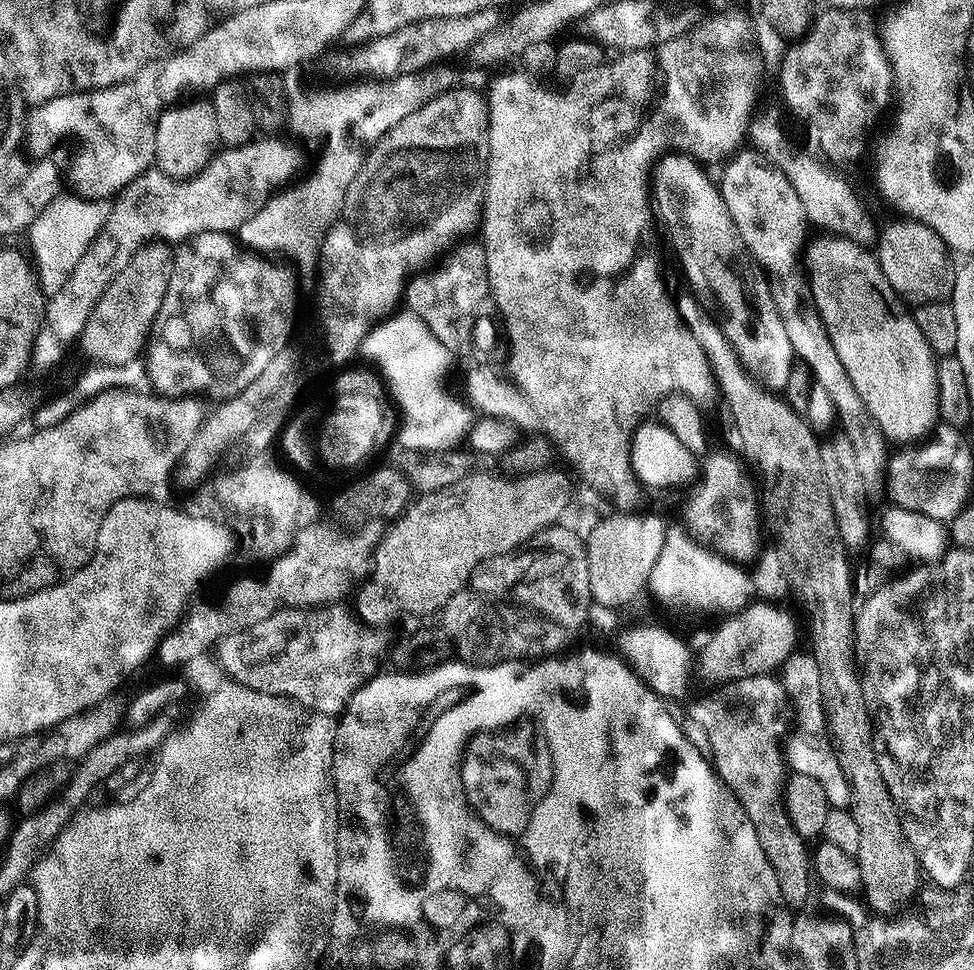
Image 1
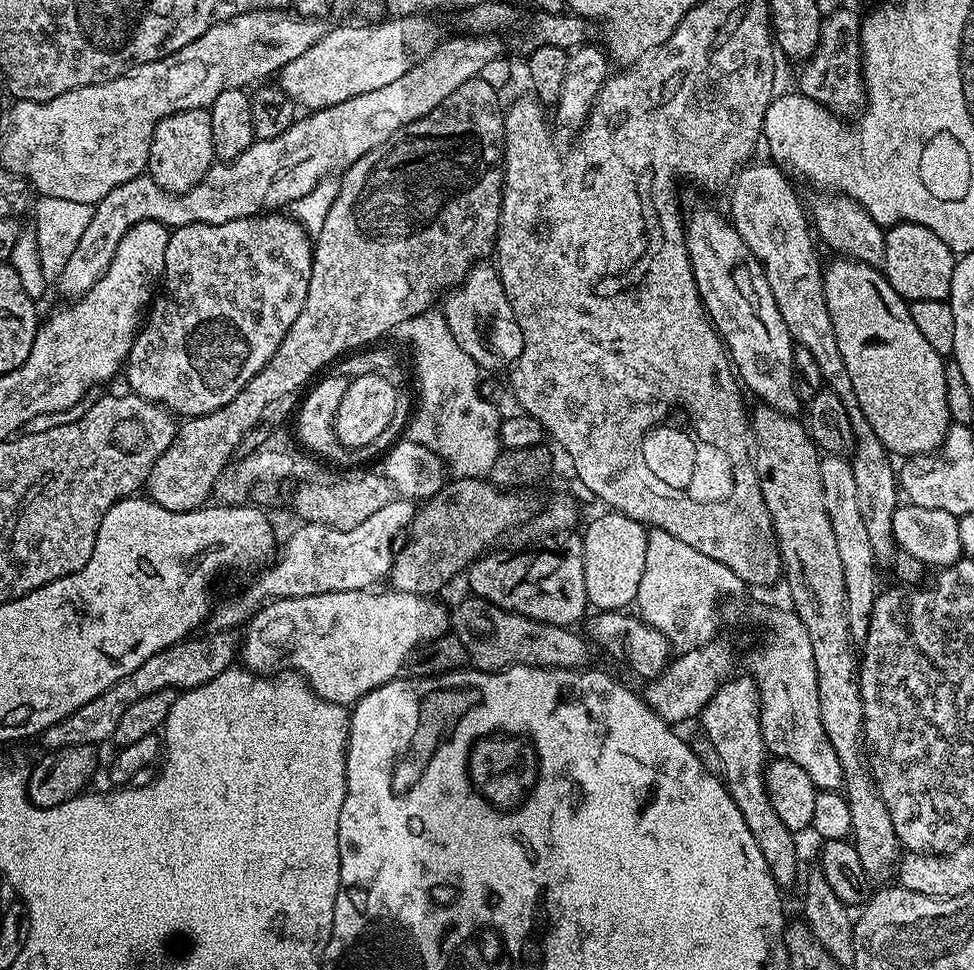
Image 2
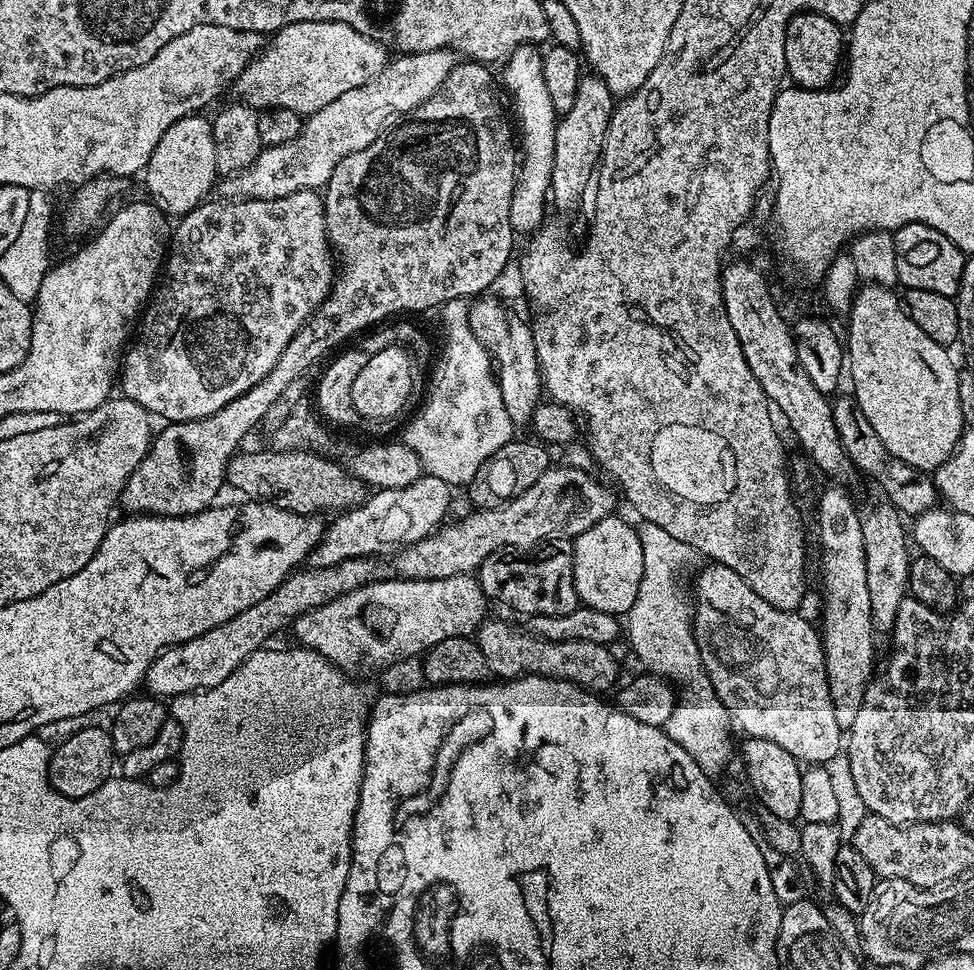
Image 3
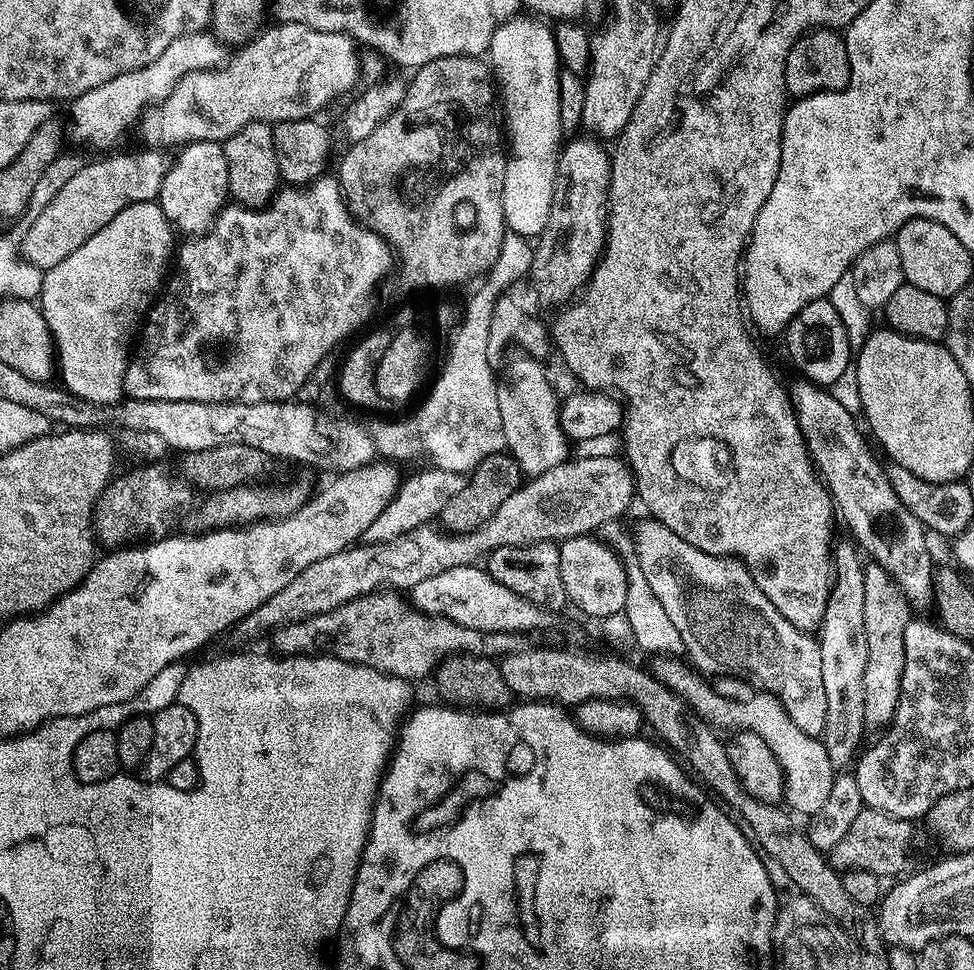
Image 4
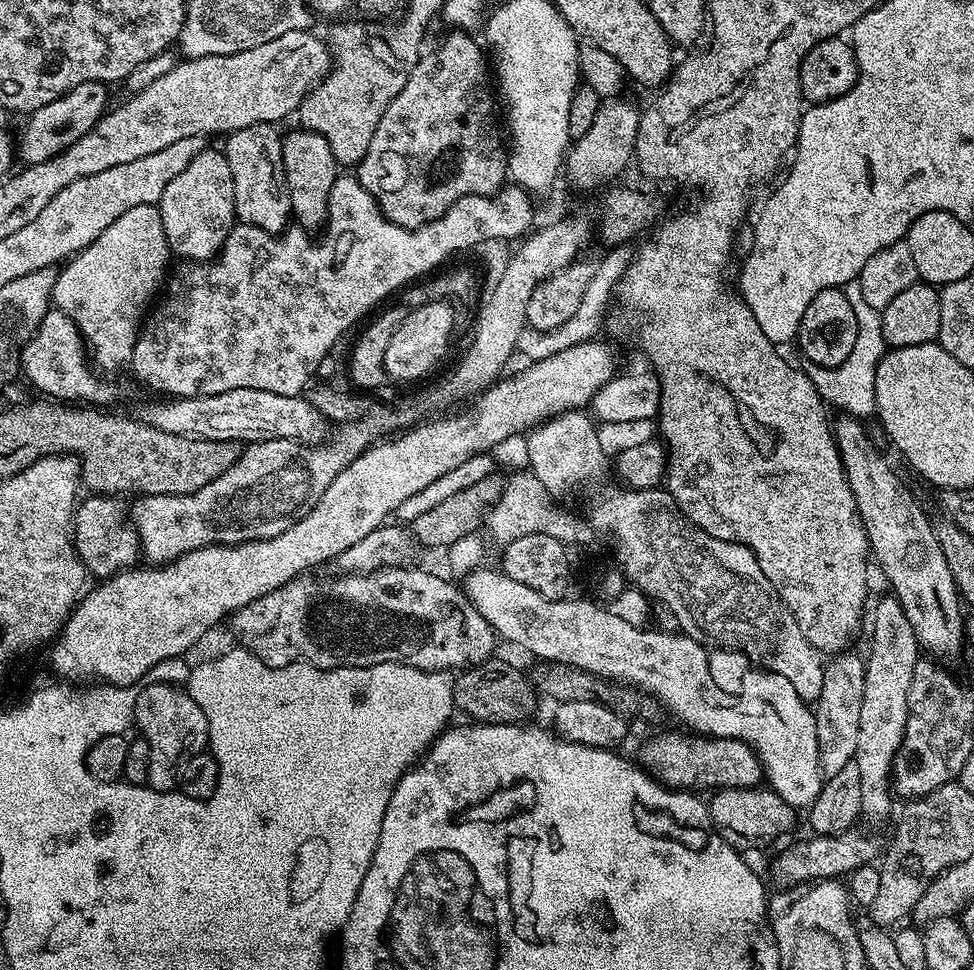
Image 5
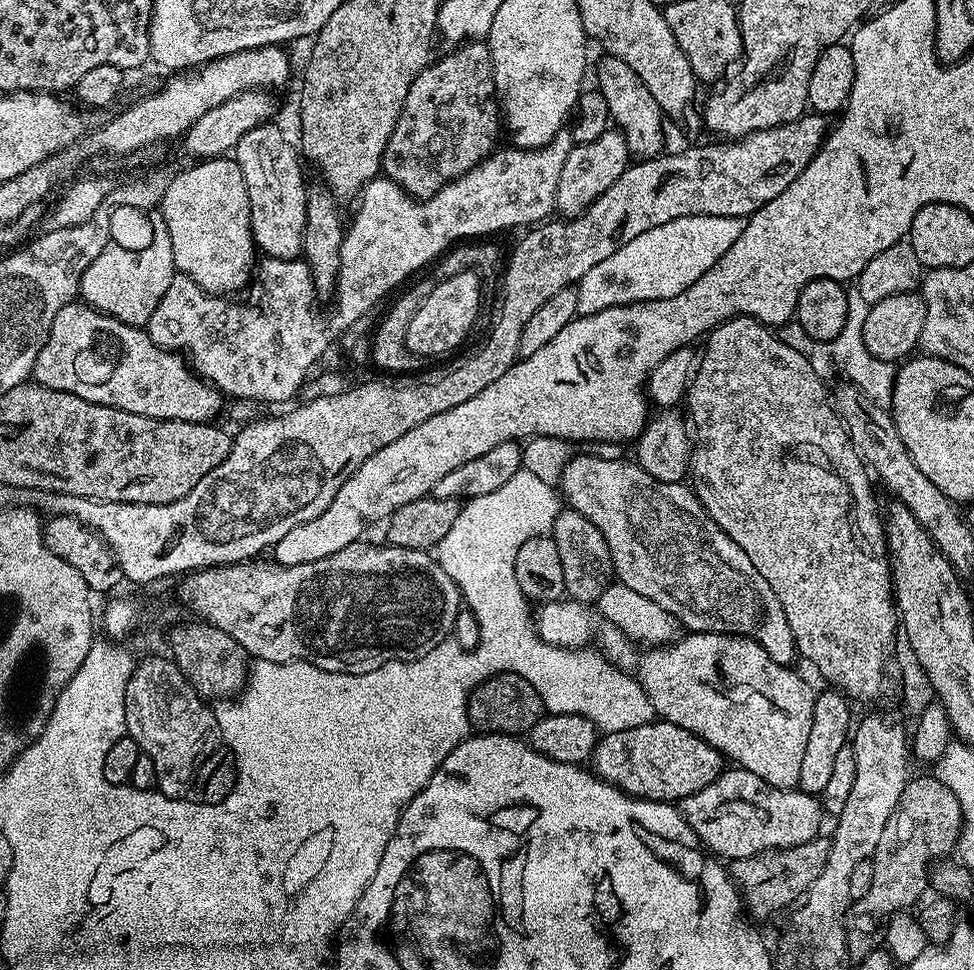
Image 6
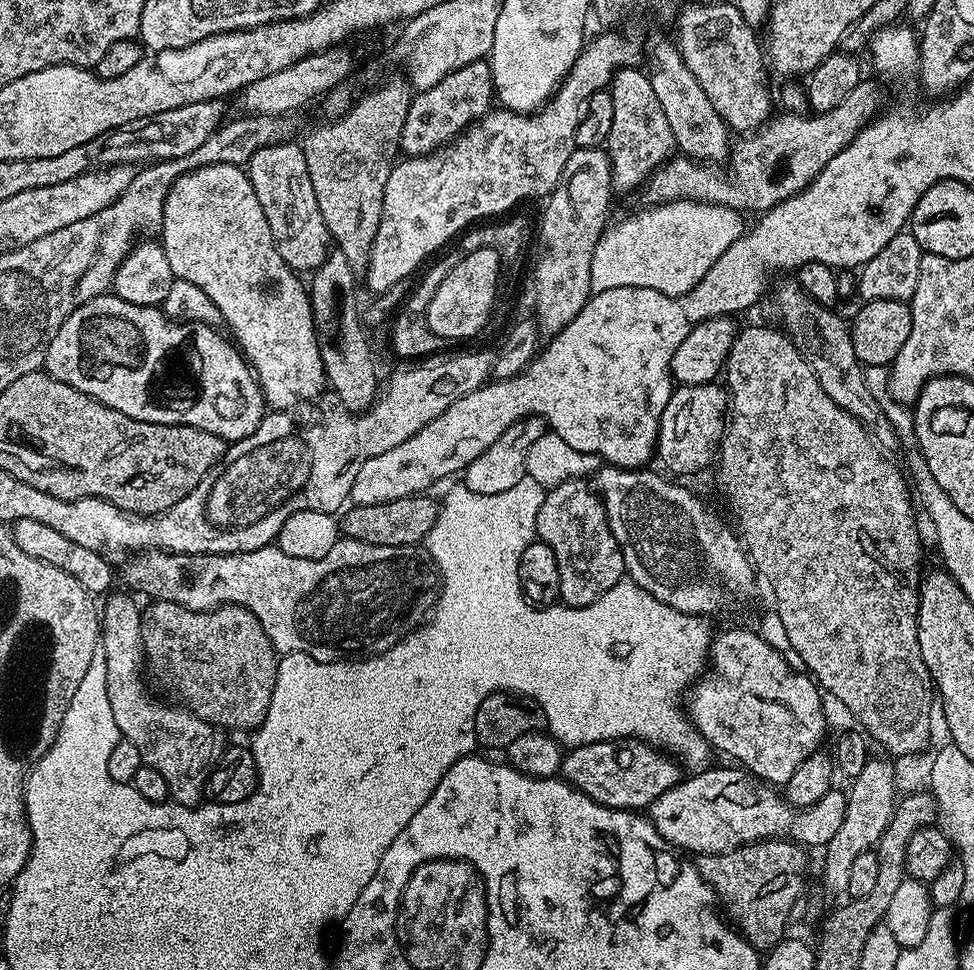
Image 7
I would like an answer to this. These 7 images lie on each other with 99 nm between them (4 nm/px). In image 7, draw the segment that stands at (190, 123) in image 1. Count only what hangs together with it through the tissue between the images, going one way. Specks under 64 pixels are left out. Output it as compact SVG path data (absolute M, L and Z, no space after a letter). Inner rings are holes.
M207 164L179 176L166 200L158 236L161 236L159 239L173 277L189 280L201 288L210 302L218 306L221 321L232 327L231 335L259 380L265 401L273 409L292 410L299 396L316 396L326 388L324 363L316 342L316 324L312 320L312 299L308 296L308 288L285 262L282 254L278 254L274 234L270 234L266 214L262 214L262 206L258 203L258 194L254 194L254 186L241 165Z

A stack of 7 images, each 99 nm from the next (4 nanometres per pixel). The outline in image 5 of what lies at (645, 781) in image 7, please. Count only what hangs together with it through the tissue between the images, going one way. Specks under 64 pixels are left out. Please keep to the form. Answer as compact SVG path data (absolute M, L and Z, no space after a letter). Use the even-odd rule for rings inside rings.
M660 732L650 737L640 748L639 767L654 779L677 790L696 790L696 787L714 785L716 788L752 788L763 781L760 759L750 745L740 739L706 737L702 734L688 736L678 732Z

